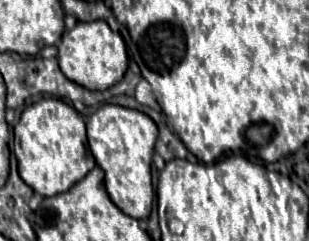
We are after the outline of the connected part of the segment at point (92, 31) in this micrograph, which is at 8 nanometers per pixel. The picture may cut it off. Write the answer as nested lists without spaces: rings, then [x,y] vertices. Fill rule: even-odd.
[[[90,21],[76,23],[74,29],[62,35],[62,41],[58,43],[58,63],[70,81],[90,91],[106,91],[124,77],[128,69],[128,53],[124,39],[114,33],[106,21]]]

